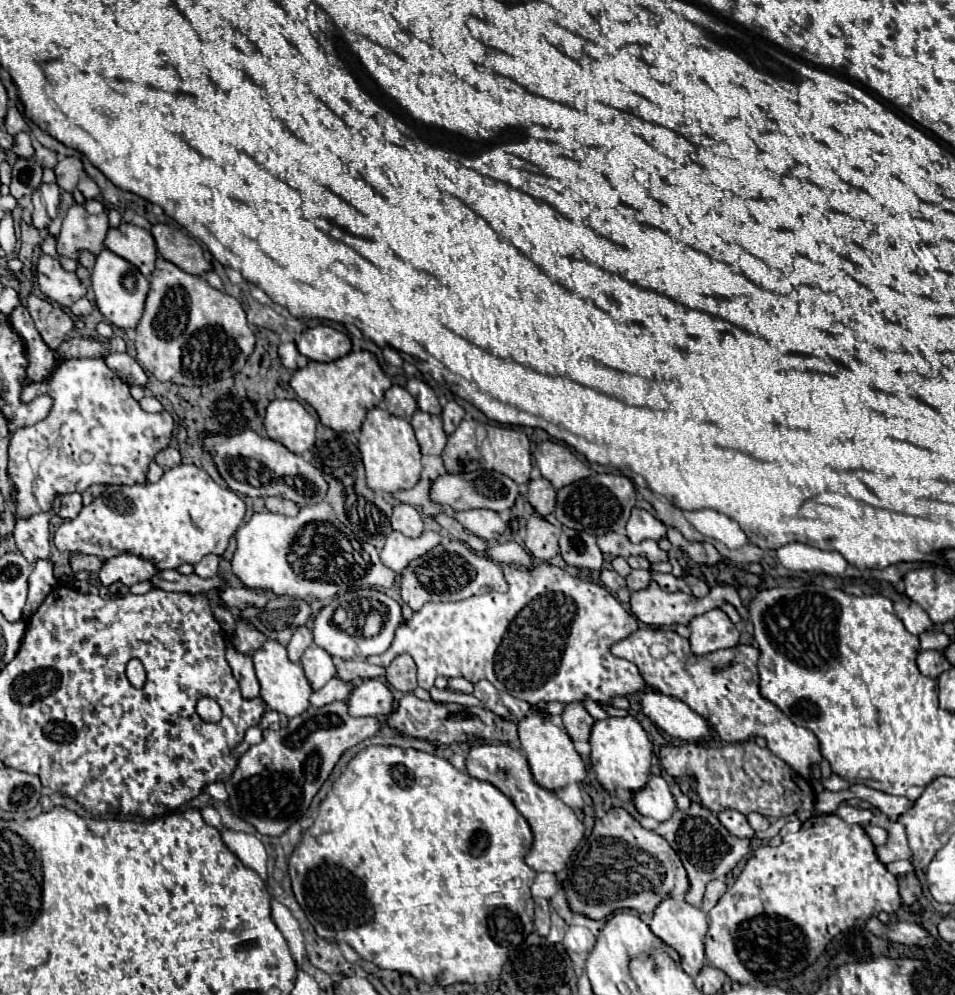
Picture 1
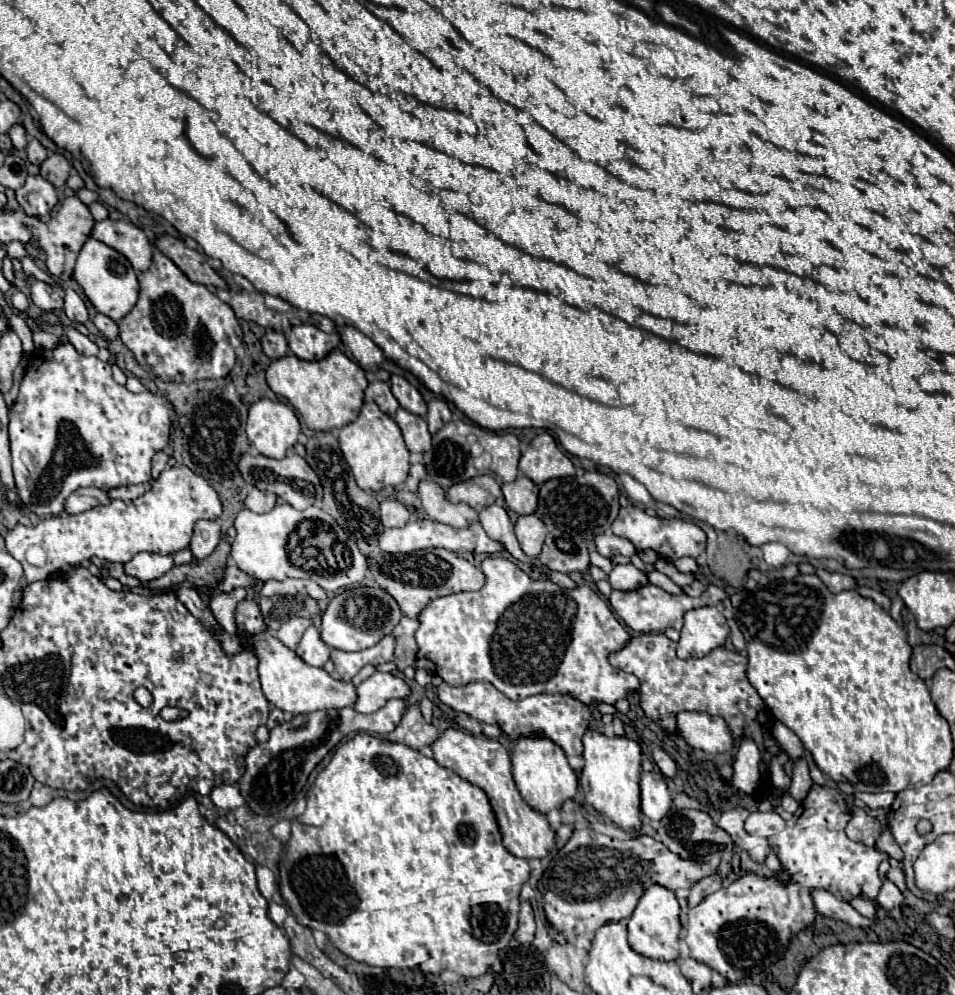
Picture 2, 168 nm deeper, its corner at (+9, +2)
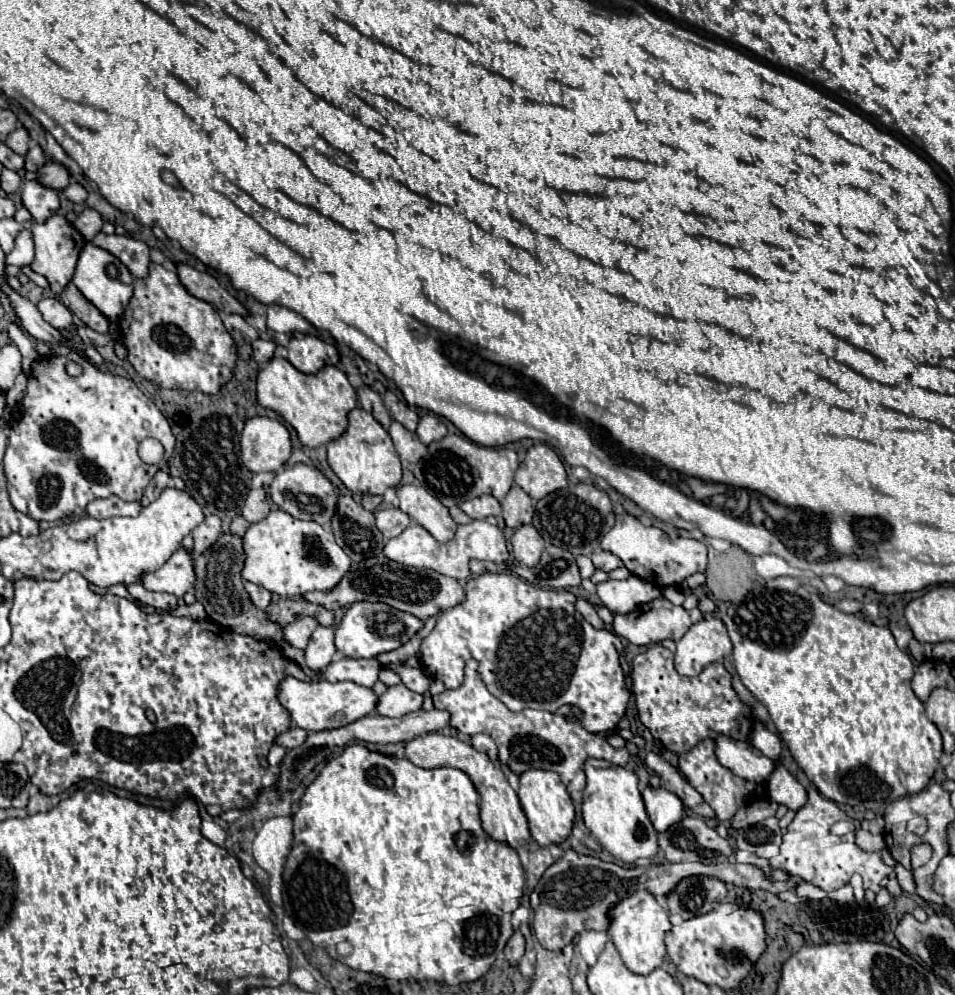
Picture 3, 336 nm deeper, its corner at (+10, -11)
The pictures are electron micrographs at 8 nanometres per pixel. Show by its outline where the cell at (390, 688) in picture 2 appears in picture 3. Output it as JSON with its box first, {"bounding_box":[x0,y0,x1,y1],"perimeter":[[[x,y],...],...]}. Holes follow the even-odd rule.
{"bounding_box":[376,685,422,717],"perimeter":[[[406,685],[388,687],[386,693],[378,697],[376,713],[382,717],[404,717],[422,707],[422,695],[406,689]]]}

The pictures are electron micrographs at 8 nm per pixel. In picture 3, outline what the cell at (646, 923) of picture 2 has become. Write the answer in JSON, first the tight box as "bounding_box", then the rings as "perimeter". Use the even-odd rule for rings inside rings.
{"bounding_box":[608,889,670,975],"perimeter":[[[644,889],[632,893],[628,899],[622,899],[616,907],[610,911],[610,929],[608,935],[616,949],[620,951],[620,957],[624,965],[638,975],[648,975],[656,967],[662,965],[666,957],[666,933],[670,931],[670,919],[668,911],[658,905],[656,897]]]}

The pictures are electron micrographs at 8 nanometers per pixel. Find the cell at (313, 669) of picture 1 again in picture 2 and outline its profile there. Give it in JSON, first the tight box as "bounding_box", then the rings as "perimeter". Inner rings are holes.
{"bounding_box":[297,626,331,666],"perimeter":[[[309,626],[297,646],[297,656],[303,658],[311,666],[323,666],[329,660],[331,648],[321,640],[321,632],[317,626]]]}

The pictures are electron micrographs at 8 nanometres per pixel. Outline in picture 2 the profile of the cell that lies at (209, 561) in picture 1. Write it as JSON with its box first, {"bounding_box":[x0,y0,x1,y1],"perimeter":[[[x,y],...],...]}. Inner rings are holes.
{"bounding_box":[191,520,221,560],"perimeter":[[[201,520],[197,522],[195,530],[193,530],[193,538],[191,538],[191,552],[193,552],[193,558],[195,560],[201,560],[201,558],[207,558],[215,546],[219,544],[221,540],[221,528],[219,528],[219,522],[217,520]]]}

